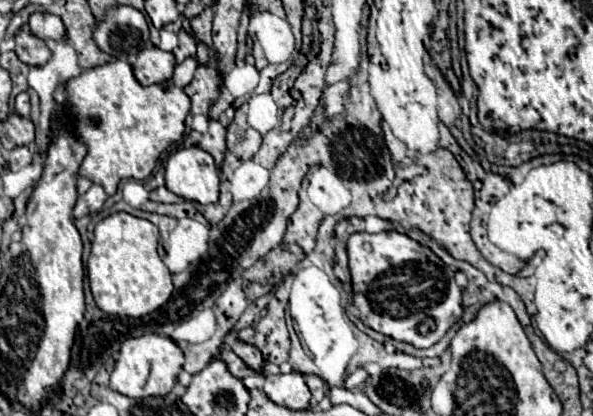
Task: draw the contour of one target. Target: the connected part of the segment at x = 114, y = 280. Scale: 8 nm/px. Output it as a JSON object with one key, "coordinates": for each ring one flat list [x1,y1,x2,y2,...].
{"coordinates":[[117,212,95,226,87,276,97,306,107,314,139,318,163,306,173,292,172,274,157,254,159,230,149,220]]}

